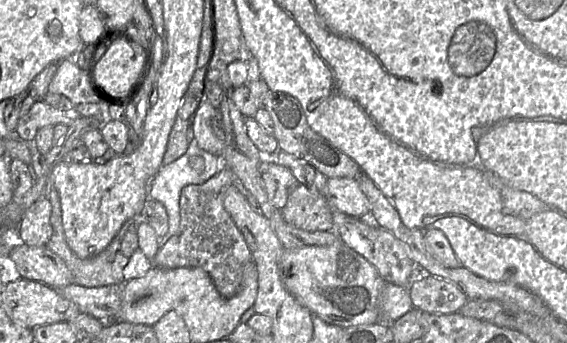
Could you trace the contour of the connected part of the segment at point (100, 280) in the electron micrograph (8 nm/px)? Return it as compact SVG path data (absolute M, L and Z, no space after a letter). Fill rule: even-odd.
M53 187L50 190L49 194L47 195L47 199L49 200L52 207L50 223L53 232L46 247L65 262L65 264L67 265L67 267L73 275L73 284L77 284L79 286L87 288L101 288L113 285L123 286L126 283L126 280L124 279L123 275L123 269L127 265L129 259L126 256L124 256L121 251L118 235L116 235L112 239L110 244L98 255L89 259L81 259L77 257L69 248L66 242L62 222L61 204L56 188Z

